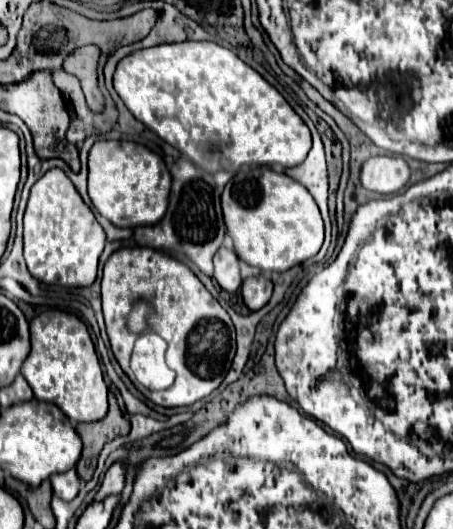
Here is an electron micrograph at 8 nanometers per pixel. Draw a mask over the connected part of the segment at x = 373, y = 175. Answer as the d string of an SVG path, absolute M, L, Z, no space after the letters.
M379 155L367 159L361 169L361 183L367 191L393 195L401 191L411 177L407 161L399 155Z

